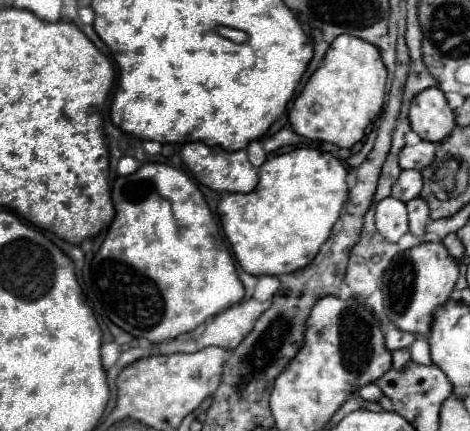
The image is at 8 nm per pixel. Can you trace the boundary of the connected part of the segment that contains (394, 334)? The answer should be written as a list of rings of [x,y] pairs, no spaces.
[[[393,327],[387,335],[385,335],[385,347],[387,351],[395,351],[395,349],[403,349],[403,347],[411,347],[411,343],[417,337],[407,333],[407,331],[399,331],[397,327]]]

